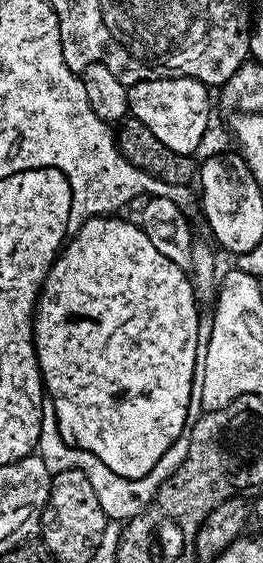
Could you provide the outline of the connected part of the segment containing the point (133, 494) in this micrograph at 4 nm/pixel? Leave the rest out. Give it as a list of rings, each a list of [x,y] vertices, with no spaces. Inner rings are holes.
[[[47,403],[43,407],[37,456],[43,460],[45,467],[49,467],[52,475],[66,469],[81,470],[93,483],[105,515],[112,522],[126,523],[132,521],[141,511],[145,511],[147,504],[157,495],[161,483],[165,483],[165,479],[169,479],[169,475],[173,475],[173,471],[177,471],[177,467],[181,467],[181,463],[185,463],[185,455],[189,455],[190,442],[190,436],[179,437],[173,443],[173,447],[169,447],[169,451],[165,451],[165,455],[161,455],[161,459],[157,459],[157,467],[153,467],[153,471],[149,475],[136,481],[125,479],[121,475],[109,471],[109,467],[105,467],[105,463],[101,463],[101,459],[97,459],[91,453],[86,453],[84,449],[77,449],[74,445],[67,445],[65,439],[61,439],[61,431],[57,427],[55,418],[55,409]]]

